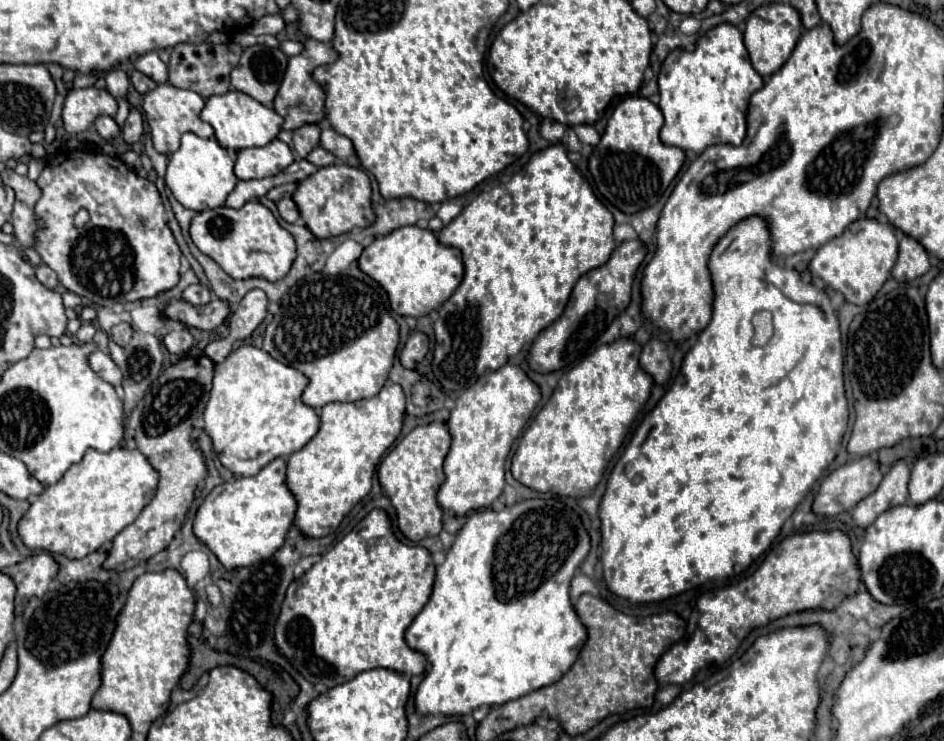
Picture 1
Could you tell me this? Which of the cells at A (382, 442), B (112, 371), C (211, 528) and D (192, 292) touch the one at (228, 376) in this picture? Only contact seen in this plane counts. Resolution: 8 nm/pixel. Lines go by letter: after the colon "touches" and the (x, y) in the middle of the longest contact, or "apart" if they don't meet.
A: touches (311, 438)
B: apart
C: touches (261, 468)
D: apart

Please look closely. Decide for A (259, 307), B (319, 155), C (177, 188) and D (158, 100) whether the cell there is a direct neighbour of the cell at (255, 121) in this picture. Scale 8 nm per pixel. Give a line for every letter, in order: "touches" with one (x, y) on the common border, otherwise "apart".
A: apart
B: apart
C: touches (223, 147)
D: touches (206, 121)

